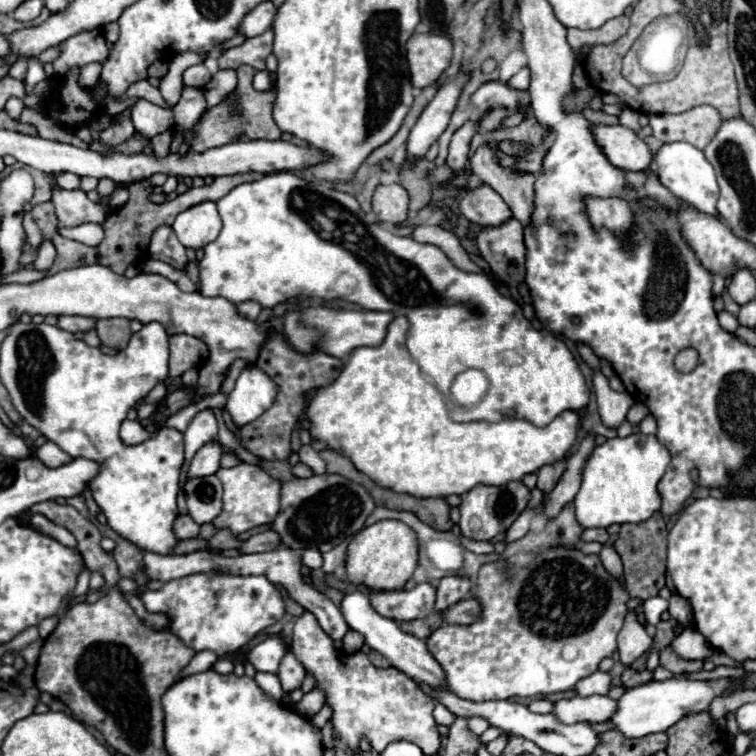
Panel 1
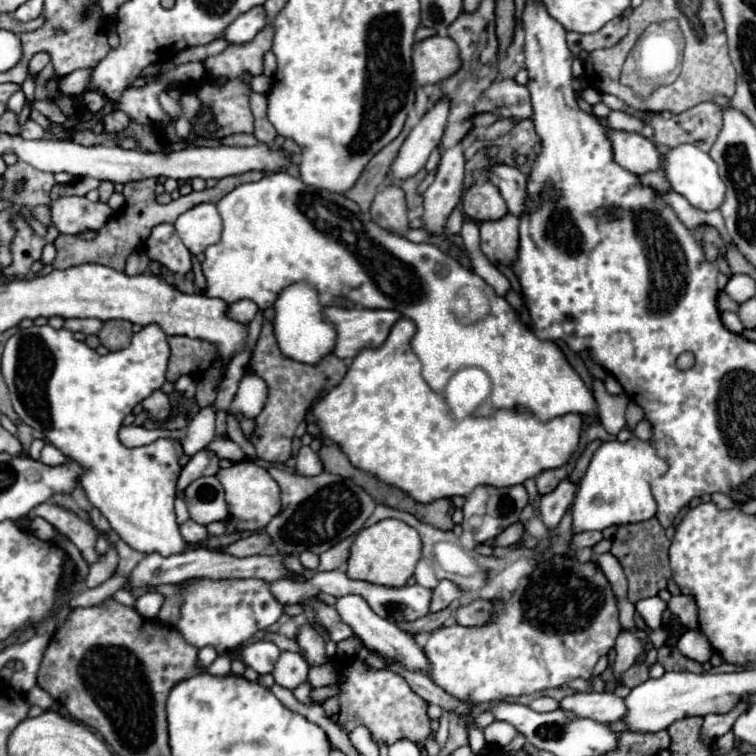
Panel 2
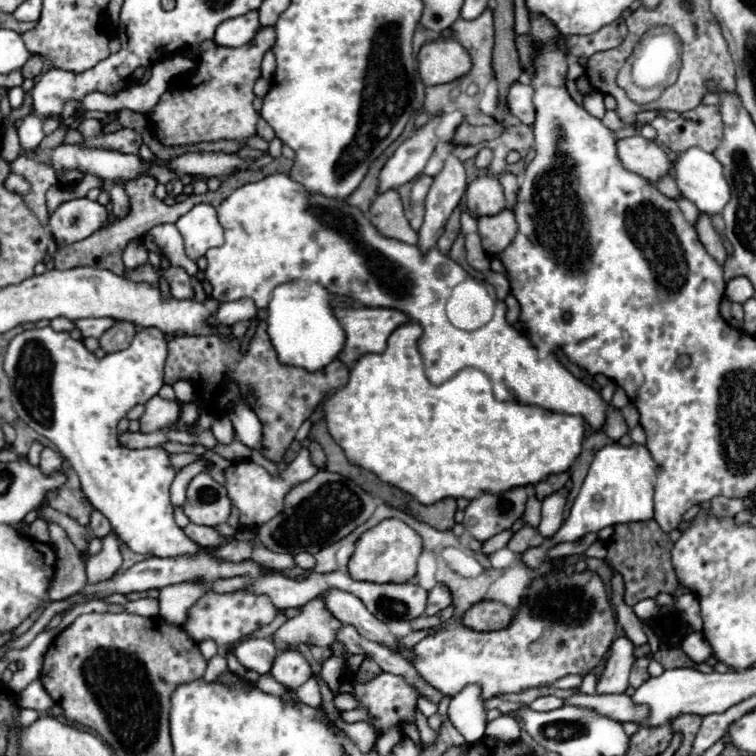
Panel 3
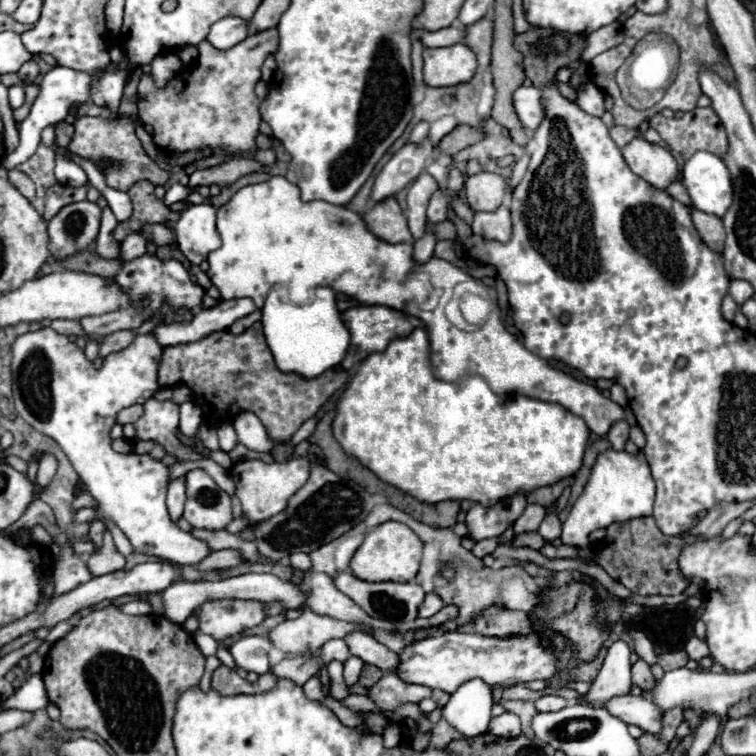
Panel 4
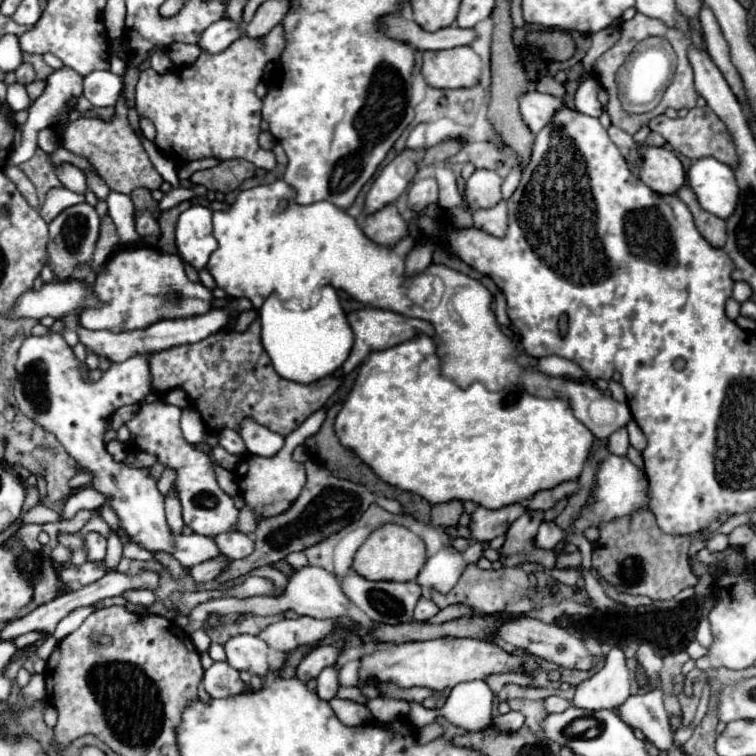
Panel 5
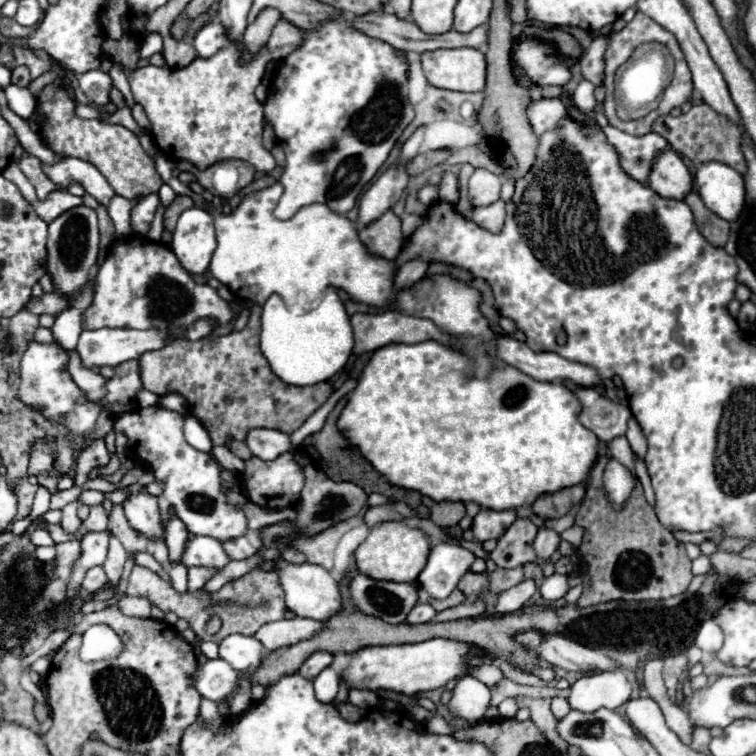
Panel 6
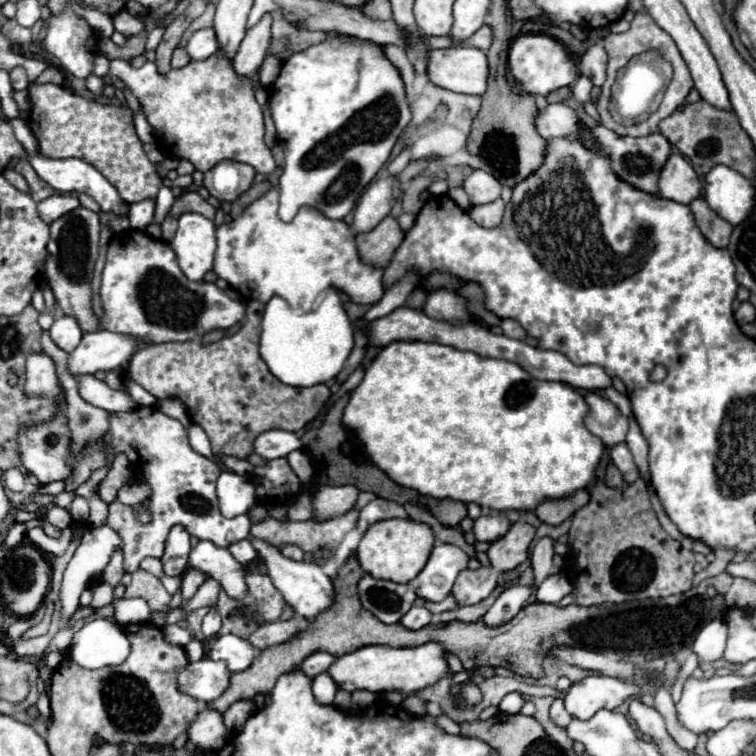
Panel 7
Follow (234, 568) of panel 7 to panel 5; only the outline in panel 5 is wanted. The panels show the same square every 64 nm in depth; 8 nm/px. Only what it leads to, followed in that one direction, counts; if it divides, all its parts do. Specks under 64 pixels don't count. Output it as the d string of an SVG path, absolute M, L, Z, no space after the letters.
M48 332L46 336L30 336L22 342L16 370L18 380L14 384L14 396L20 410L36 420L44 430L52 432L78 462L78 468L94 474L92 486L108 496L108 504L120 518L130 540L150 552L170 552L184 568L192 568L220 556L216 542L208 536L172 536L164 518L164 496L156 490L156 480L150 478L144 468L130 468L114 462L104 448L102 438L110 426L108 418L112 418L120 406L142 402L146 394L152 392L146 354L132 356L132 360L124 360L120 364L110 364L110 370L104 372L98 382L88 384L80 378L80 366L72 348L60 334Z

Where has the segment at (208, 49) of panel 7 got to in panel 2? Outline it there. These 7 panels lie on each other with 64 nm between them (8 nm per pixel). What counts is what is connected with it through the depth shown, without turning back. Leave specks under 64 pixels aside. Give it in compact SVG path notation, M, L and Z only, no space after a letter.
M256 6L248 12L244 12L242 16L238 16L230 26L226 26L222 38L228 40L230 44L246 44L250 42L264 26L268 24L266 16L264 16L264 8Z

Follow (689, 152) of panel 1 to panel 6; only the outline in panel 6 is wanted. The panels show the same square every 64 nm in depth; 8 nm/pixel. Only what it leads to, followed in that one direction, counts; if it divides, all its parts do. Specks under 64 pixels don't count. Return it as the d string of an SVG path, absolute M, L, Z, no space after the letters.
M708 162L696 170L696 190L704 204L720 218L734 222L746 200L744 178L726 164Z

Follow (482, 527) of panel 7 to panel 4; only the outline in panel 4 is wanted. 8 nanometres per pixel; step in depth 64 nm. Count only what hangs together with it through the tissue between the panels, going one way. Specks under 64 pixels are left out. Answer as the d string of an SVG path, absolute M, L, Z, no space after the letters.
M512 496L508 500L502 500L500 504L494 504L490 508L476 504L466 514L466 528L470 532L470 538L484 540L484 538L496 538L506 528L510 528L516 518L526 508L526 496Z

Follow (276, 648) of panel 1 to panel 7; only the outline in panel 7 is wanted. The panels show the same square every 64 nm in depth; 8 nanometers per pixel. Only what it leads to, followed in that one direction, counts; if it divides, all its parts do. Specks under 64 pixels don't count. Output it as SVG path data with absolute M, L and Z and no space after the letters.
M234 634L218 636L214 642L208 644L208 652L206 652L206 656L210 660L224 660L228 664L230 672L246 670L252 664L256 654L258 654L258 650L252 648L252 644L248 644L246 640L242 640Z

